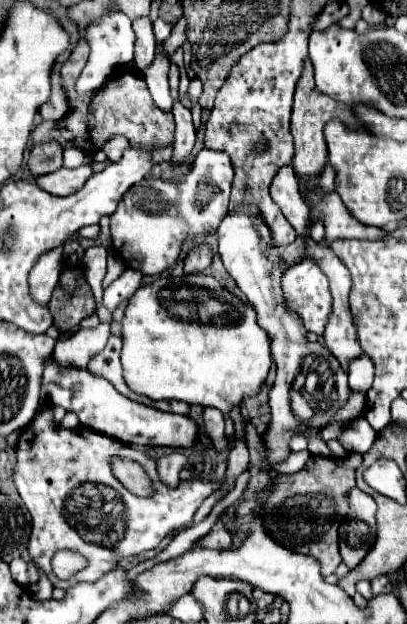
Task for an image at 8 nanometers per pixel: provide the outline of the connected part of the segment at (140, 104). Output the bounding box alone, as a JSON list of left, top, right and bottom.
[32,38,174,150]

